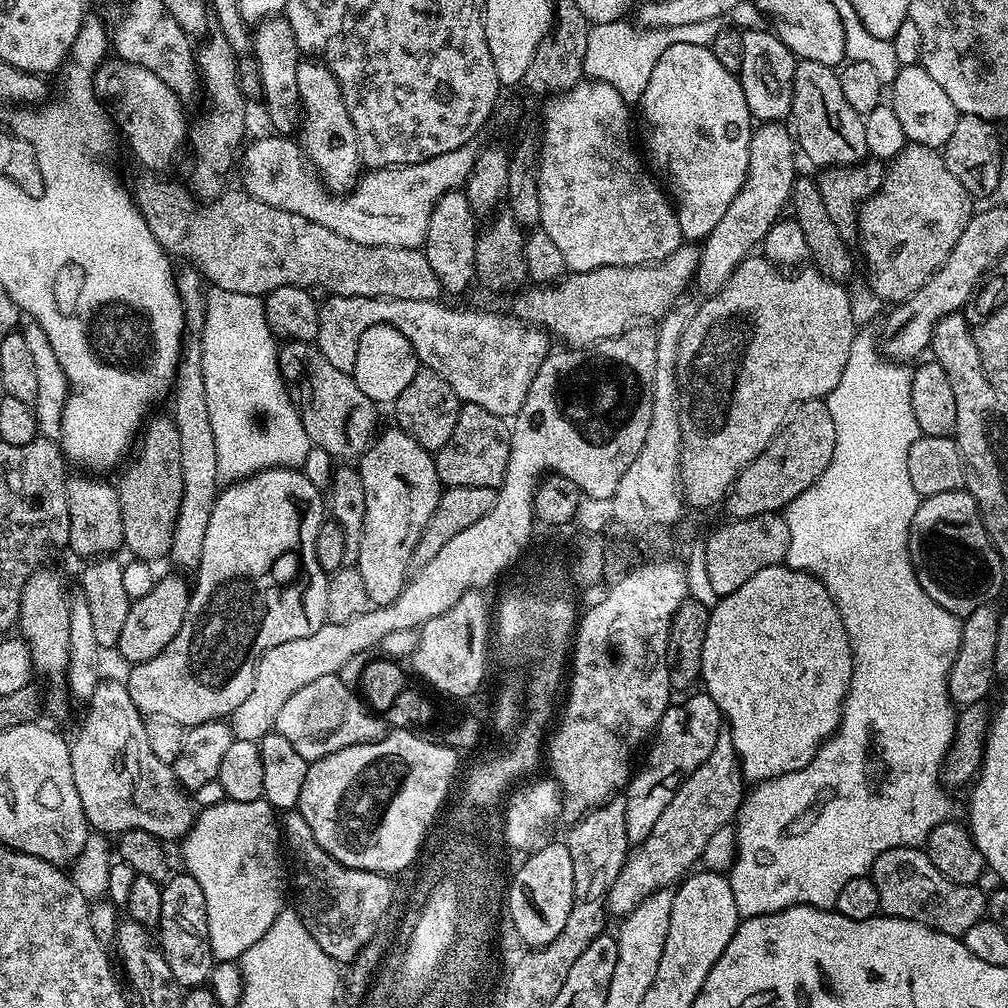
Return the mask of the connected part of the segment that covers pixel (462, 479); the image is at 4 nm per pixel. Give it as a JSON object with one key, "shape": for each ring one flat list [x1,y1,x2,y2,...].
{"shape":[[464,404,458,414,458,422,454,426,454,434,450,434,450,438,434,456,441,485,449,488,457,488,458,486,486,486,487,488,499,489,500,485,504,482,506,466,510,458,509,435,509,425,501,417,490,414,490,410,482,410,482,406]]}

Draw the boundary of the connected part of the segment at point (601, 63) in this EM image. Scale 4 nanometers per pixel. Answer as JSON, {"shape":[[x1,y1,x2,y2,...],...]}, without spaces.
{"shape":[[625,19,612,20,609,24,592,24,588,30,586,38,586,58,584,59,584,76,590,80,601,80,610,86,614,86,614,90,618,90,618,94,622,94,622,98,629,102,639,101,641,94,646,90,646,82,650,82,650,70,654,70,654,62,658,62,658,58,662,58,662,54,666,54,666,50,670,50,670,46,678,46,679,44,689,44,690,46,708,46,711,45,712,39,719,34,722,24,720,20,707,20,706,22,690,22,690,26,670,26,669,28,645,28,637,26,635,23,626,24]]}

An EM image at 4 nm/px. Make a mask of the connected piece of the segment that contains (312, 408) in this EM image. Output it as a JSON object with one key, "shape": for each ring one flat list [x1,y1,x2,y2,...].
{"shape":[[288,340,281,343,276,353,276,361,280,364,281,376,289,385,294,386,302,426,306,426,306,434,313,445,326,450,332,458,341,456,340,460,344,462,351,461,351,456,363,456,378,432,378,408,358,388,353,377,349,373,337,370,335,366,330,366,330,362,326,362,315,343,307,340]]}

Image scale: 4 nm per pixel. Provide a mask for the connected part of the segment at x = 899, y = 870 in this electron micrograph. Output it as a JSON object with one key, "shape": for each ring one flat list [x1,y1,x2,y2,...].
{"shape":[[919,847,895,848,878,854,872,863,870,875,874,886,878,886,880,912,885,916,922,922,922,926,961,938,966,930,985,919,988,910,985,889,980,889,976,884,959,884,946,878,946,874,942,874,942,870,930,862,927,851]]}

